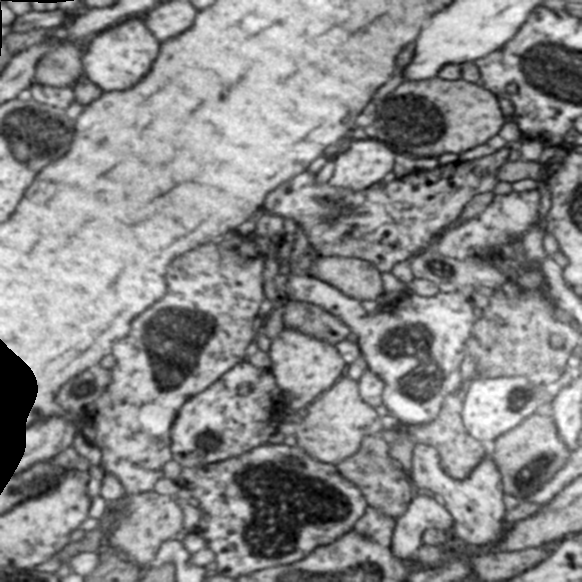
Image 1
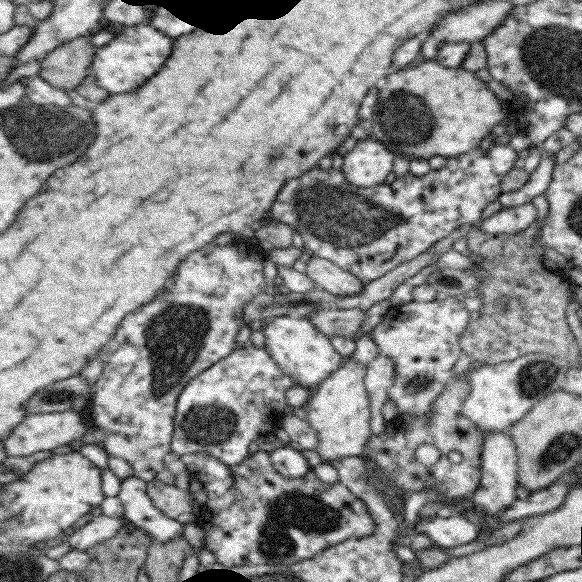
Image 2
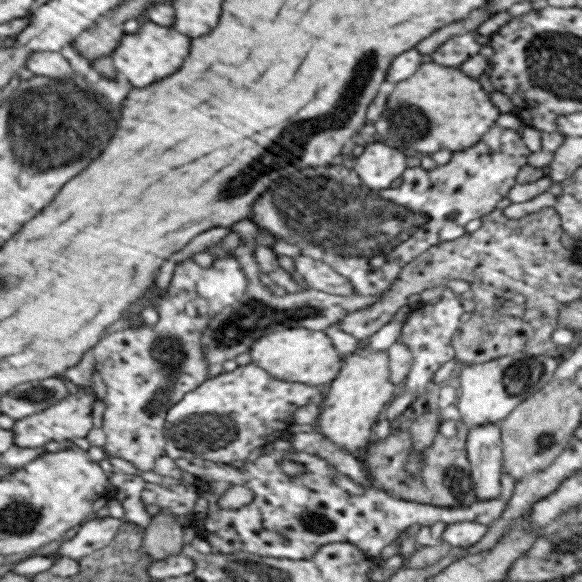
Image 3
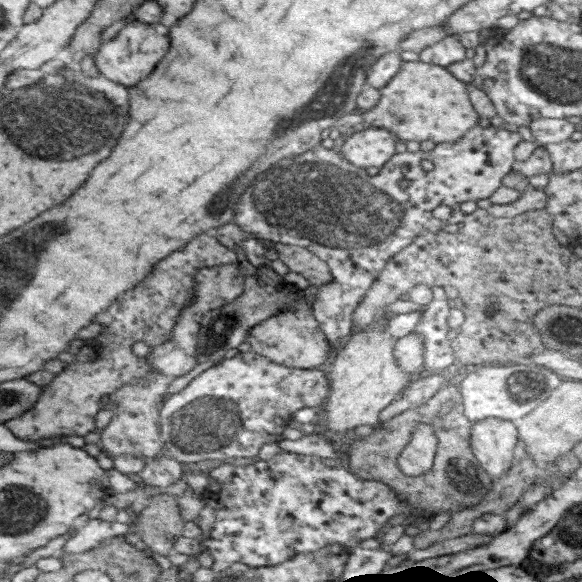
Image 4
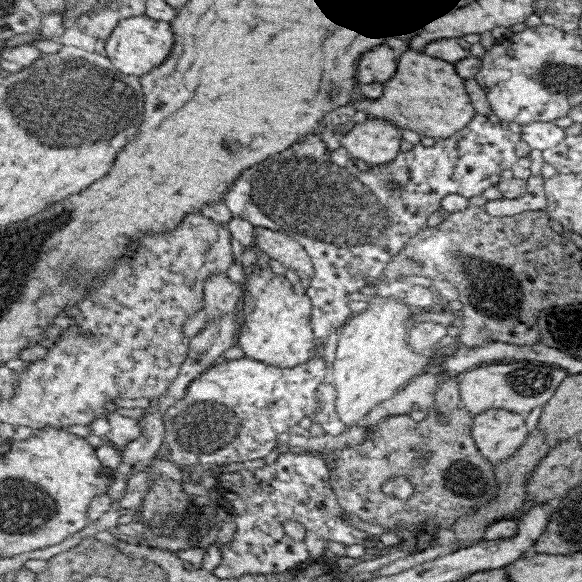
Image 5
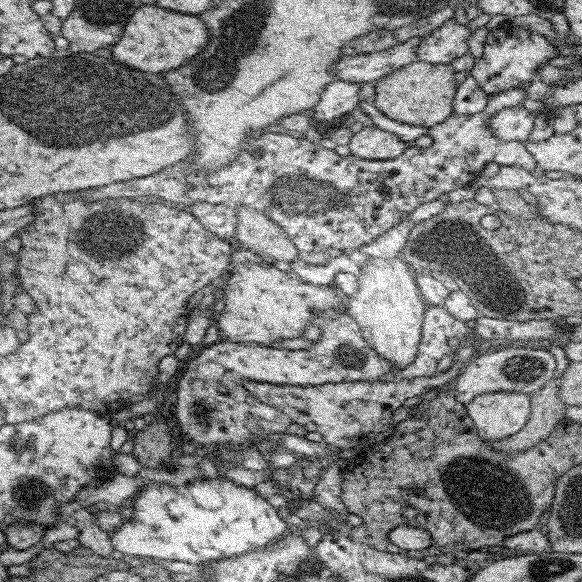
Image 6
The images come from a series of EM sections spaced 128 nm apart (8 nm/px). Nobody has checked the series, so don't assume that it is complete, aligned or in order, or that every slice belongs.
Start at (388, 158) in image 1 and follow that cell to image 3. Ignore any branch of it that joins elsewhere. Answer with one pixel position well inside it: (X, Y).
(380, 166)

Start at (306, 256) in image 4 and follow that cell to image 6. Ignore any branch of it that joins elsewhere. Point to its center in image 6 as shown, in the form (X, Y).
(256, 230)

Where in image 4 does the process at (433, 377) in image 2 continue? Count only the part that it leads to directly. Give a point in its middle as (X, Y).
(439, 353)

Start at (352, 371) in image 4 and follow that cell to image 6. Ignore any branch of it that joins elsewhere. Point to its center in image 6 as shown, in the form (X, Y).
(391, 313)

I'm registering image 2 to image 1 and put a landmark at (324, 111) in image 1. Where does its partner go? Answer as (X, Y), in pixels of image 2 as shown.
(326, 107)

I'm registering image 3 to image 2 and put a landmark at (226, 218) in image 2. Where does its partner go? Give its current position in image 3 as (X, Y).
(213, 214)

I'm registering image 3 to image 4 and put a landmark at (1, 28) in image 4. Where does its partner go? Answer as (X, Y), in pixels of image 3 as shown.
(18, 8)

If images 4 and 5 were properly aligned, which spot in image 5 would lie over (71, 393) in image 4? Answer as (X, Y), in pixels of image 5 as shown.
(68, 385)

